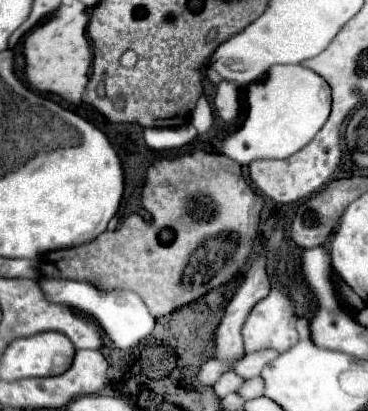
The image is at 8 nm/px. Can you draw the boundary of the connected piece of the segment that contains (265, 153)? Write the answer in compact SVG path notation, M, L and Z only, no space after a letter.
M271 66L261 80L247 86L247 114L243 124L225 136L219 154L249 166L255 160L285 160L307 146L321 130L331 112L331 88L303 66Z

